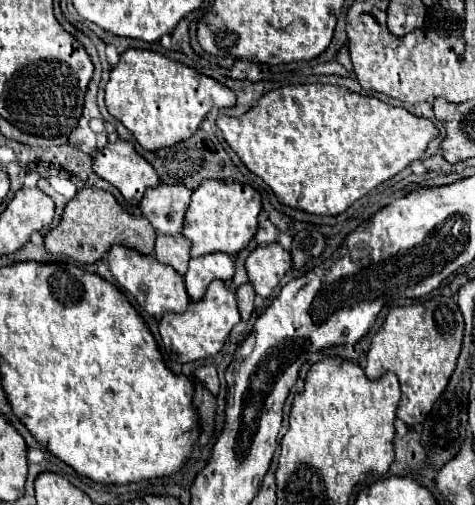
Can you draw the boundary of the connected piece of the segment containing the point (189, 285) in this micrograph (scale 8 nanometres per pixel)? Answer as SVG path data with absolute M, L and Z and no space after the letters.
M210 253L204 257L190 259L188 271L184 275L184 285L188 291L188 297L192 301L198 301L210 281L230 281L234 275L234 261L226 253Z

